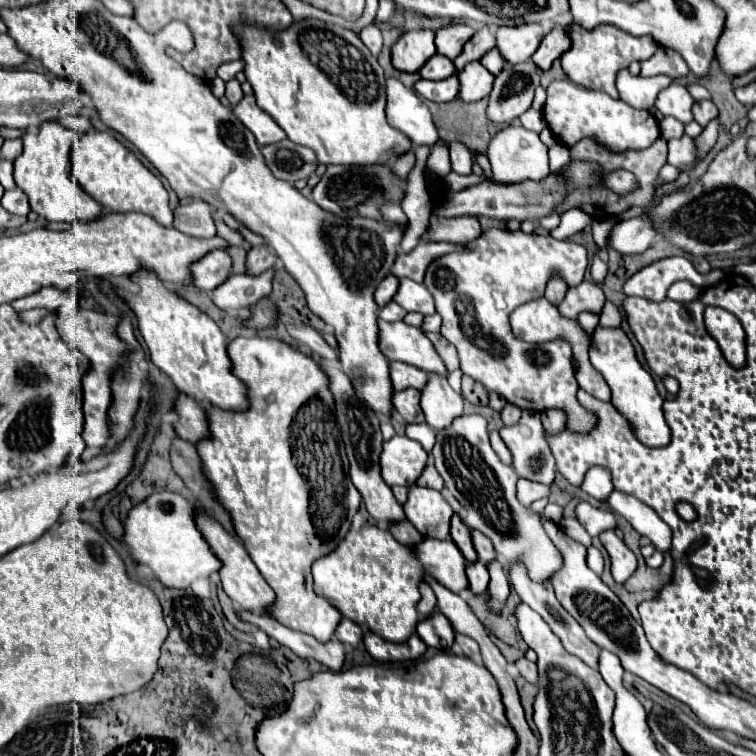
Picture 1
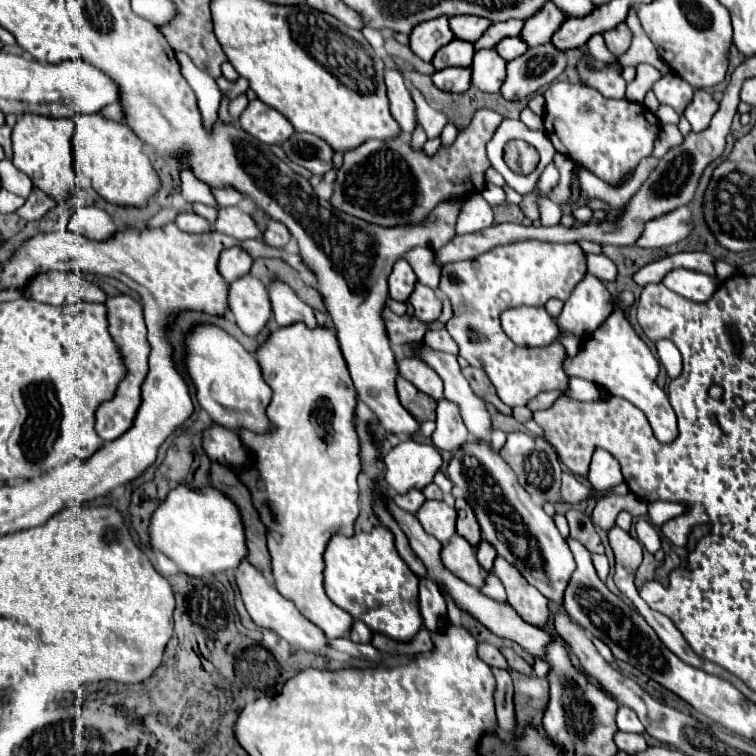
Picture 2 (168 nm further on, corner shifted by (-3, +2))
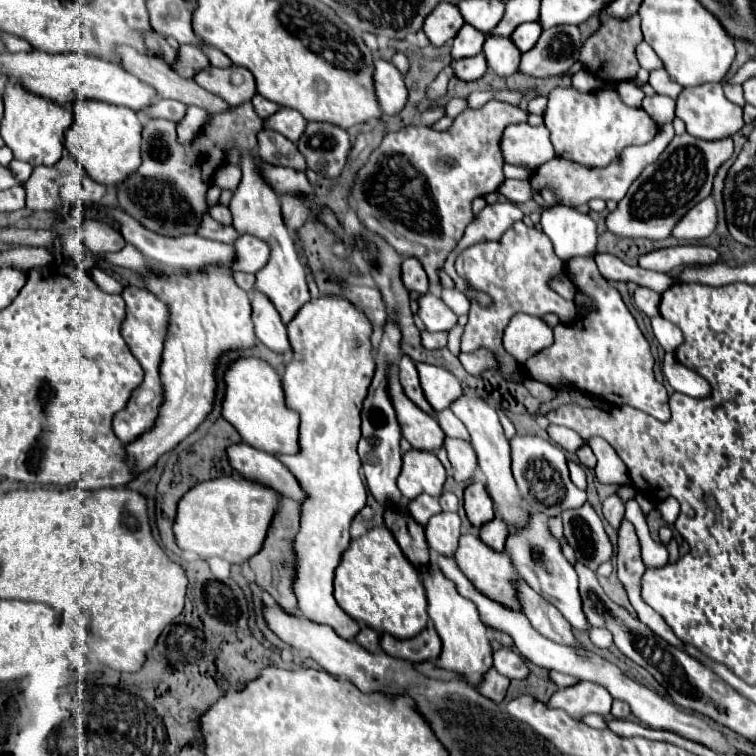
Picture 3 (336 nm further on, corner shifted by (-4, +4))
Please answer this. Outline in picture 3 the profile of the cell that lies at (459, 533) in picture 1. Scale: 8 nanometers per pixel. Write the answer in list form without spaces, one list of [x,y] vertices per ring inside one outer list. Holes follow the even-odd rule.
[[[472,483],[464,489],[464,511],[474,527],[482,527],[494,517],[492,501],[482,483]]]

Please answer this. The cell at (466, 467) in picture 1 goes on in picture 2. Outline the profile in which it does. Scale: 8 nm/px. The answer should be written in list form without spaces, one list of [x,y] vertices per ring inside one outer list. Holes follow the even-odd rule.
[[[471,441],[453,455],[447,475],[473,507],[481,525],[481,537],[489,541],[501,557],[515,565],[519,573],[549,601],[563,605],[563,593],[575,569],[573,555],[567,541],[555,527],[553,517],[549,517],[541,503],[535,503],[529,493],[517,485],[513,469],[509,469],[509,465],[505,465],[505,461],[489,445]]]

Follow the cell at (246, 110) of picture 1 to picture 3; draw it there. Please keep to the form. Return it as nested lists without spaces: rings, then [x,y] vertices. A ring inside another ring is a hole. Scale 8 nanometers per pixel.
[[[280,107],[274,115],[264,119],[264,125],[278,131],[278,133],[282,133],[290,141],[298,141],[304,127],[306,127],[306,119],[302,119],[302,115],[298,111],[294,111],[294,109]]]

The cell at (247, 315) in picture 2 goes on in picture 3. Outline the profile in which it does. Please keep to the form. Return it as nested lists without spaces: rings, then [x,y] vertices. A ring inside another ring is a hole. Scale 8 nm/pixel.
[[[254,289],[250,303],[252,303],[252,323],[254,323],[256,339],[262,341],[272,351],[278,351],[278,353],[290,351],[286,325],[280,321],[280,315],[278,311],[274,311],[274,305],[270,303],[270,299],[266,299],[266,295]]]

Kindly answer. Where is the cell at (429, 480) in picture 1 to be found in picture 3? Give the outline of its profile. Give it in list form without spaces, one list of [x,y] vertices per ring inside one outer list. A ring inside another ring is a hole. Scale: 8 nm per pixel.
[[[444,491],[444,493],[438,497],[438,501],[440,501],[440,505],[442,505],[444,511],[458,511],[458,499],[456,499],[454,493]]]

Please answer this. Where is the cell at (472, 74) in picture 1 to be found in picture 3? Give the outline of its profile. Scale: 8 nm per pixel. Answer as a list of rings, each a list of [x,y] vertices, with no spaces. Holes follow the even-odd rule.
[[[486,37],[482,53],[492,75],[510,77],[516,73],[520,51],[514,47],[514,43],[510,43],[508,37]]]

